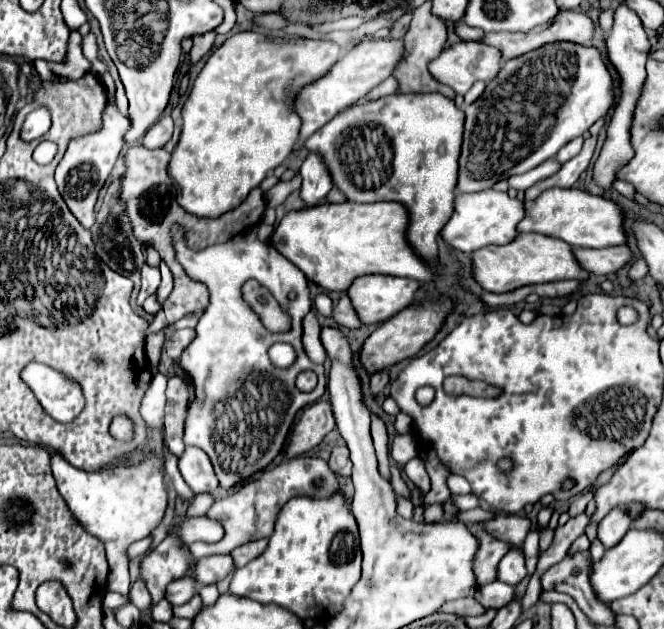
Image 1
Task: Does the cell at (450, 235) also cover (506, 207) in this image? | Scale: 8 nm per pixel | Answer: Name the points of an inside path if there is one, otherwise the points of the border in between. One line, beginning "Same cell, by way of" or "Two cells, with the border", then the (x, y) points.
Same cell, by way of (463, 221)

